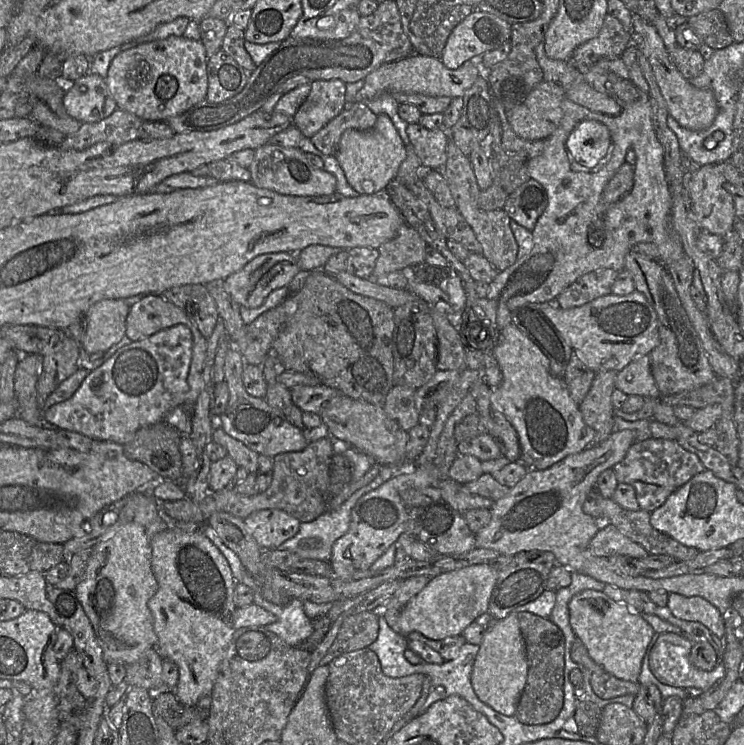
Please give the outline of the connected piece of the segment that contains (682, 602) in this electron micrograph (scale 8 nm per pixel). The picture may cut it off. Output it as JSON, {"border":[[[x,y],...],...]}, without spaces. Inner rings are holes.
{"border":[[[669,593],[666,606],[679,619],[702,623],[720,639],[722,647],[727,647],[722,614],[707,600],[699,596],[686,597],[677,593]]]}

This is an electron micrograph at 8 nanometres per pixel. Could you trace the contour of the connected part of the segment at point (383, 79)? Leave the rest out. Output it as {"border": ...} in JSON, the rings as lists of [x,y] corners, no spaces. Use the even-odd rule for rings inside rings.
{"border":[[[415,53],[400,60],[384,63],[364,78],[363,87],[355,96],[355,103],[369,101],[381,94],[397,92],[418,93],[433,97],[463,97],[465,92],[480,77],[479,73],[482,71],[481,59],[482,55],[474,56],[457,69],[448,69],[439,59]]]}

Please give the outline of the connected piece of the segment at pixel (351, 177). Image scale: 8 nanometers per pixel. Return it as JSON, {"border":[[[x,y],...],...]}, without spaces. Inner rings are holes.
{"border":[[[379,114],[371,130],[346,130],[334,156],[348,184],[358,194],[372,195],[384,191],[388,183],[397,176],[399,167],[406,158],[406,148],[388,115]]]}

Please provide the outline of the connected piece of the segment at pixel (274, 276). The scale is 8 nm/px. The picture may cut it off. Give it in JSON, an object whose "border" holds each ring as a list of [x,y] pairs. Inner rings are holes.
{"border":[[[296,253],[262,254],[252,259],[238,272],[228,276],[224,280],[224,288],[241,307],[257,308],[272,291],[288,287],[300,270],[300,262]]]}

